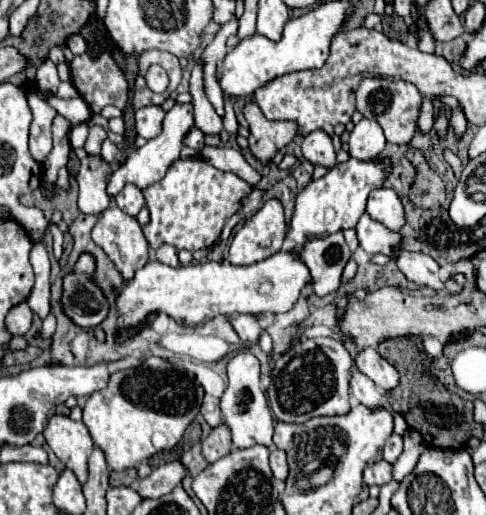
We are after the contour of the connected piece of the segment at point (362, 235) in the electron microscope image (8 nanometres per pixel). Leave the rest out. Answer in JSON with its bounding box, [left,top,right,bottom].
[355,213,401,255]

